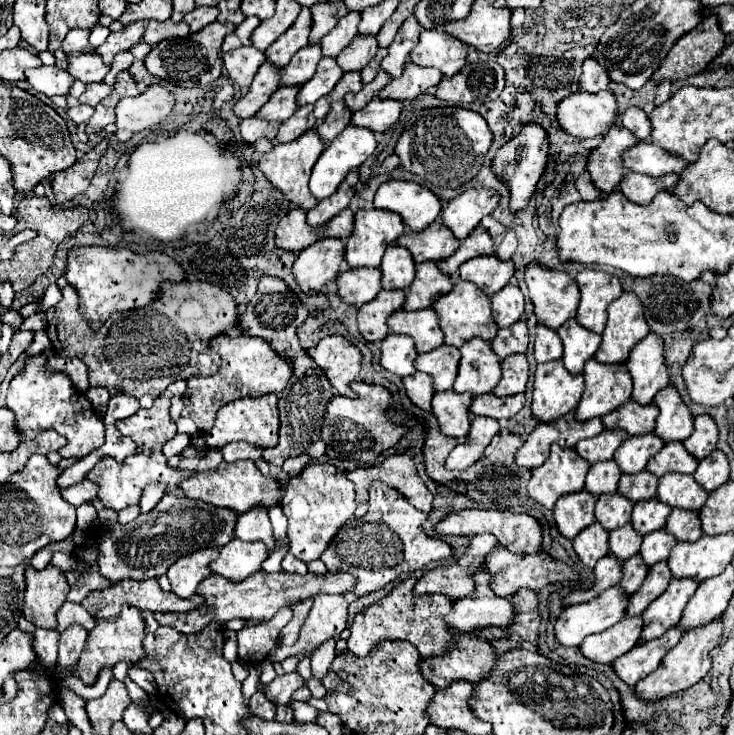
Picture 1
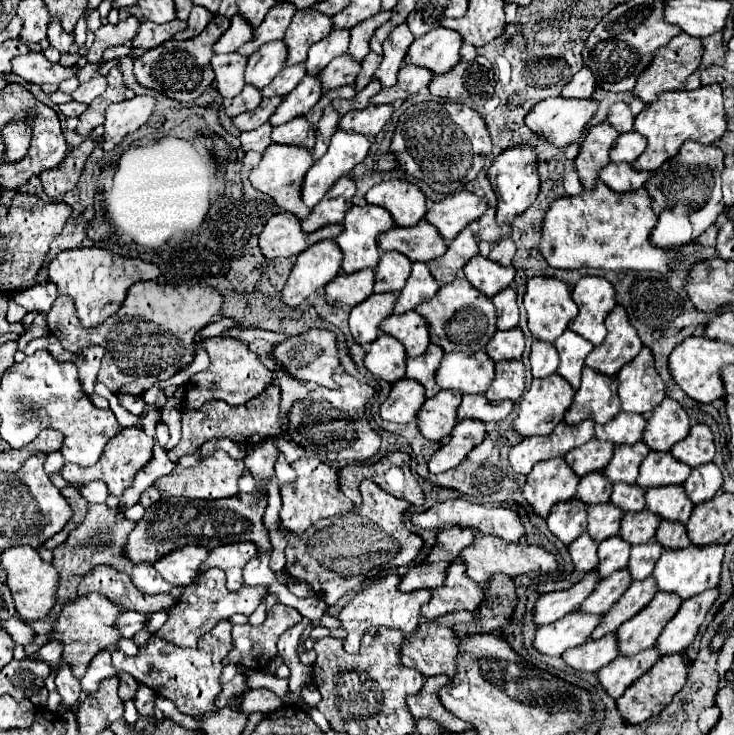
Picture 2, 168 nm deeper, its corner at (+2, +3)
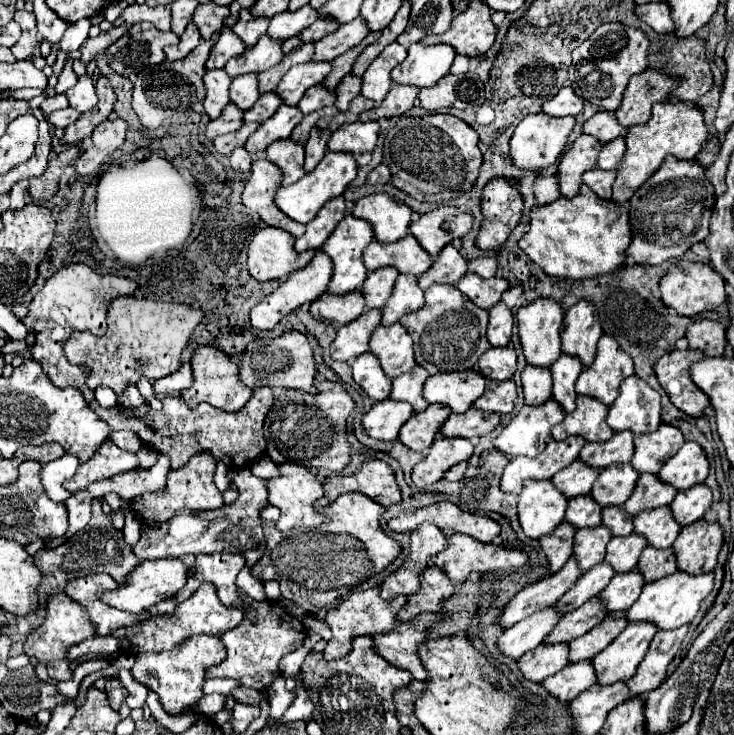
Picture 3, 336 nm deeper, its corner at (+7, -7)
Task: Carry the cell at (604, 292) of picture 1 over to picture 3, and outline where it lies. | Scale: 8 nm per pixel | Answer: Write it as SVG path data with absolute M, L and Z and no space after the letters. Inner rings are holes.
M581 298L575 306L571 306L565 312L565 320L561 328L563 352L583 360L585 368L595 360L597 342L601 334L603 328L599 318L595 316L595 306L591 300Z

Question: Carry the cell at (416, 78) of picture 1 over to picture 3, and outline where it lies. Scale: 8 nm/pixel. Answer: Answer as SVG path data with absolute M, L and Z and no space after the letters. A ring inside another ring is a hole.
M393 84L389 94L385 96L385 100L375 108L375 110L367 110L359 116L359 120L367 122L367 120L379 120L379 118L391 118L391 116L401 116L403 112L407 112L415 98L419 94L417 86L409 86L409 84Z

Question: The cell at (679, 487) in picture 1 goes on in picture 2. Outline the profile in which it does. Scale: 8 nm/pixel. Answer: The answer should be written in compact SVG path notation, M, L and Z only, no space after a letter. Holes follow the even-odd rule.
M660 486L646 492L646 508L662 520L684 524L690 518L694 504L686 498L684 486Z

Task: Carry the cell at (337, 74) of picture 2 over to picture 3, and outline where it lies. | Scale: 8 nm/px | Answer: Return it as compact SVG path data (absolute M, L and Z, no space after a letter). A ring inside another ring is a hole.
M317 84L317 86L309 88L309 92L305 92L305 96L299 102L299 108L301 108L303 114L309 114L309 112L315 112L323 106L335 104L335 100L337 100L335 90L329 90L323 84Z

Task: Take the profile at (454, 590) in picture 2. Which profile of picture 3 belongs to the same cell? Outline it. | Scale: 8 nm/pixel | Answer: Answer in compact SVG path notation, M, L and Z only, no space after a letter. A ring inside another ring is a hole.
M429 566L423 576L421 592L409 596L409 604L397 614L399 622L411 622L423 612L441 612L443 604L453 596L455 584L437 566Z

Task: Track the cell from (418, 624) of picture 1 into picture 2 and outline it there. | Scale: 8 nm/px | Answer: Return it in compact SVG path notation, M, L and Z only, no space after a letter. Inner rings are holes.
M388 574L364 590L360 590L338 614L338 620L342 628L348 632L344 638L344 650L350 654L356 654L360 648L360 638L370 626L386 626L386 628L396 628L404 634L412 634L416 626L420 624L420 606L430 600L430 590L414 590L414 592L400 592L396 586L400 582L398 574Z

